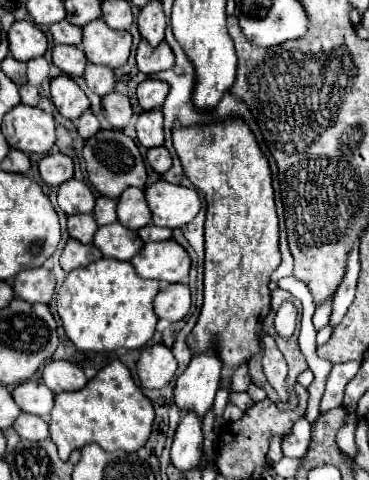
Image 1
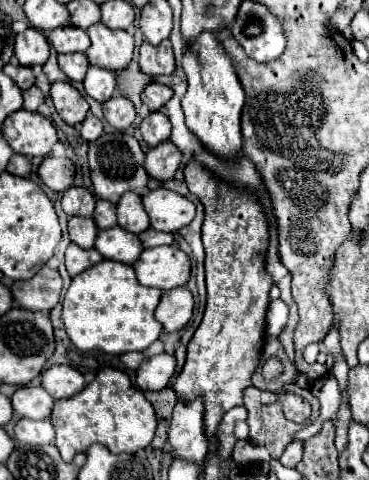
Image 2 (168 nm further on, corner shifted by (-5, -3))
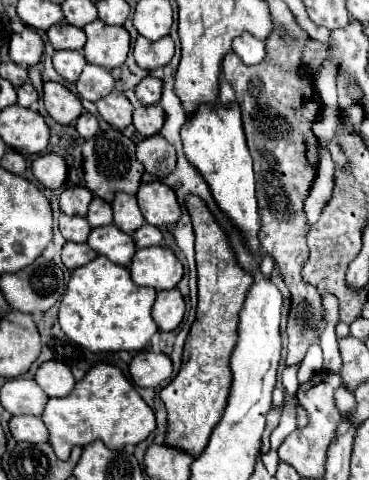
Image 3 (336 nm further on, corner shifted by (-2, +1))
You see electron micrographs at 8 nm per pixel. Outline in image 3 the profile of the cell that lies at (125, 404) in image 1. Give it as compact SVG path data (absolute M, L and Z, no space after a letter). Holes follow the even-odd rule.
M96 364L90 368L88 374L76 382L70 396L50 398L42 420L50 430L50 444L60 460L66 460L74 446L86 446L94 440L104 442L108 448L122 450L126 444L142 442L156 428L156 418L150 406L120 368L112 364Z

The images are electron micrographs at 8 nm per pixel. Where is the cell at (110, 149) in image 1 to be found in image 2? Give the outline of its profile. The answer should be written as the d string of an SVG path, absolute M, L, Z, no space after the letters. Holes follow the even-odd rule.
M103 134L99 140L95 140L89 146L89 170L91 170L95 196L115 204L121 198L121 194L125 194L127 190L137 194L147 192L149 176L143 168L143 160L145 160L145 154L141 152L139 142L131 134L125 136L125 142L123 138L117 138L117 134Z

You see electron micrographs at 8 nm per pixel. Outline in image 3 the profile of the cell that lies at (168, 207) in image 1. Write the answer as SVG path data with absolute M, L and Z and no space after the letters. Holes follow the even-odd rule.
M160 180L142 184L136 198L144 220L152 226L160 228L160 226L176 224L182 216L182 208L178 204L174 190Z

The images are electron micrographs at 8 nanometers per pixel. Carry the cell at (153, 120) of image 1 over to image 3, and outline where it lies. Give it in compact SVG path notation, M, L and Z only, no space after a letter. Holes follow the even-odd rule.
M160 104L140 106L134 110L134 128L144 138L158 134L162 130L162 124L164 124L164 110Z

